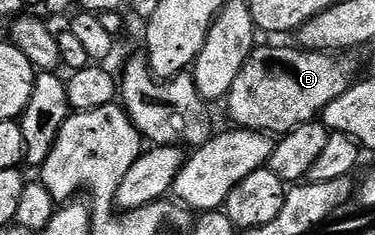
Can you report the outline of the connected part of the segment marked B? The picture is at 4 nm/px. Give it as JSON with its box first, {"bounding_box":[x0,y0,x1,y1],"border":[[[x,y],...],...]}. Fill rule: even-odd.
{"bounding_box":[224,43,355,135],"border":[[[262,43],[251,51],[224,98],[224,105],[237,128],[271,135],[288,134],[304,123],[321,118],[328,103],[340,99],[340,95],[355,84],[354,65],[345,61],[345,56],[293,48]]]}

